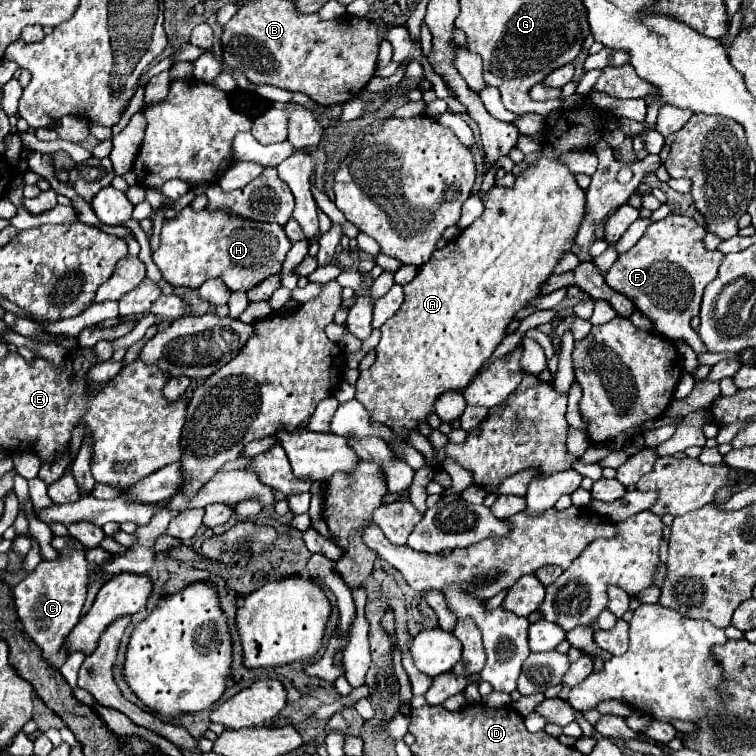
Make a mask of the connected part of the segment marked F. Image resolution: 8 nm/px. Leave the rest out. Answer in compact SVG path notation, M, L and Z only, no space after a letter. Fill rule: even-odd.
M670 214L664 220L650 224L644 236L636 242L636 246L630 248L626 254L620 254L614 266L610 268L610 272L606 274L606 284L612 290L630 298L636 310L640 310L644 316L648 316L654 322L656 334L668 340L682 338L692 346L696 354L700 354L700 338L698 338L698 332L692 330L690 320L700 314L700 302L702 302L704 288L708 282L716 278L718 266L722 264L722 258L724 258L722 252L710 252L704 248L704 236L706 236L704 226L700 226L694 218Z

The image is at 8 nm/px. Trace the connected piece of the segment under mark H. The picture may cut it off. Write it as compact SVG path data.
M186 206L176 218L166 220L160 232L158 250L152 252L152 260L162 272L164 280L174 288L188 286L198 288L210 278L220 278L232 292L250 290L272 274L280 272L290 240L282 226L276 222L252 222L238 218L228 210L194 210Z

